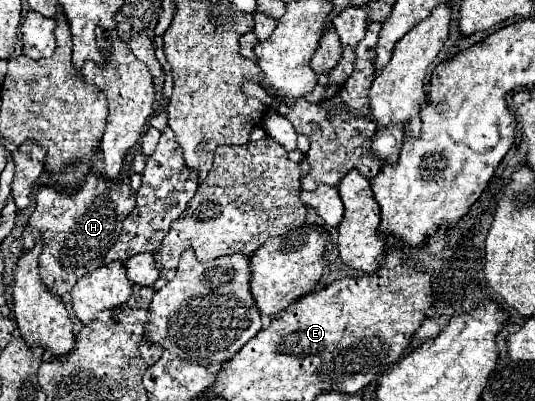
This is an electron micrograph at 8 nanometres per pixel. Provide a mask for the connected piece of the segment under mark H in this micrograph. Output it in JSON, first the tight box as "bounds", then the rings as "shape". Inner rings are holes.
{"bounds":[22,176,134,296],"shape":[[[88,176],[86,184],[74,194],[66,194],[54,188],[40,188],[36,194],[36,208],[28,218],[22,240],[24,248],[30,250],[36,246],[38,238],[42,238],[42,254],[40,254],[40,280],[48,288],[50,294],[64,296],[74,284],[86,274],[94,272],[102,266],[104,254],[114,246],[122,220],[134,208],[134,196],[130,194],[128,176],[120,178],[116,186],[108,186],[100,176]]]}

